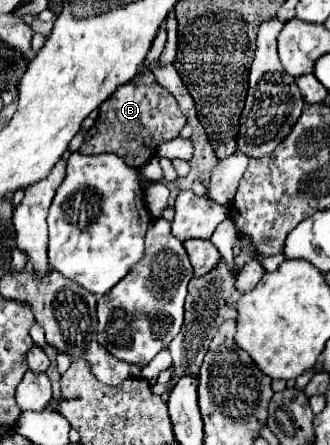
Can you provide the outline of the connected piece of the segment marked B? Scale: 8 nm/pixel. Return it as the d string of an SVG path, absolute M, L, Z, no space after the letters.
M142 68L136 80L120 86L110 100L106 100L98 108L98 118L94 126L84 136L80 146L82 154L100 154L114 152L118 154L130 168L142 168L154 154L156 148L166 142L178 138L182 126L186 124L186 116L180 112L176 98L162 88L148 68Z

